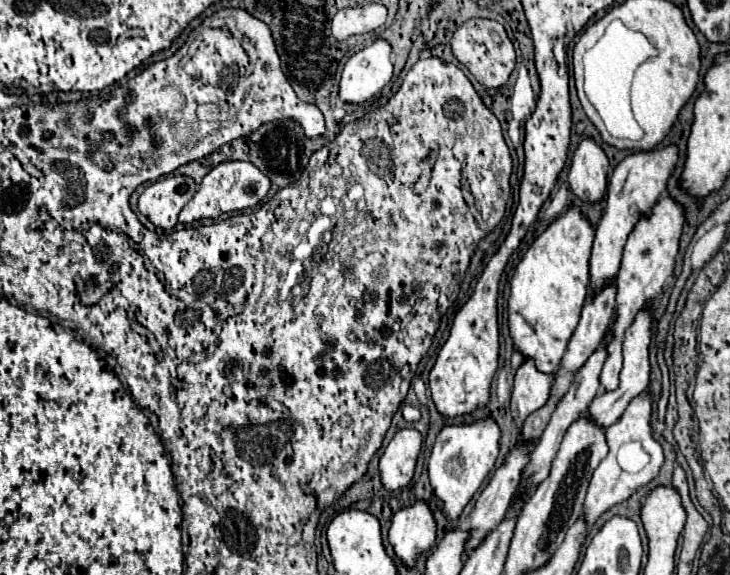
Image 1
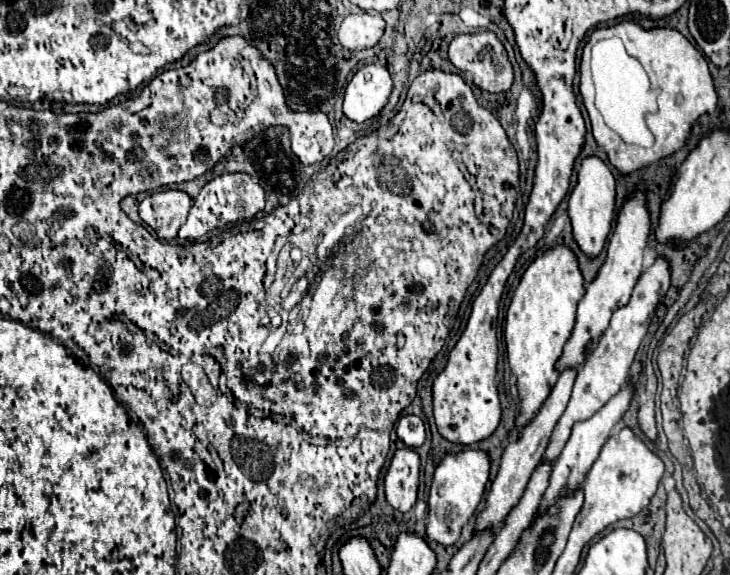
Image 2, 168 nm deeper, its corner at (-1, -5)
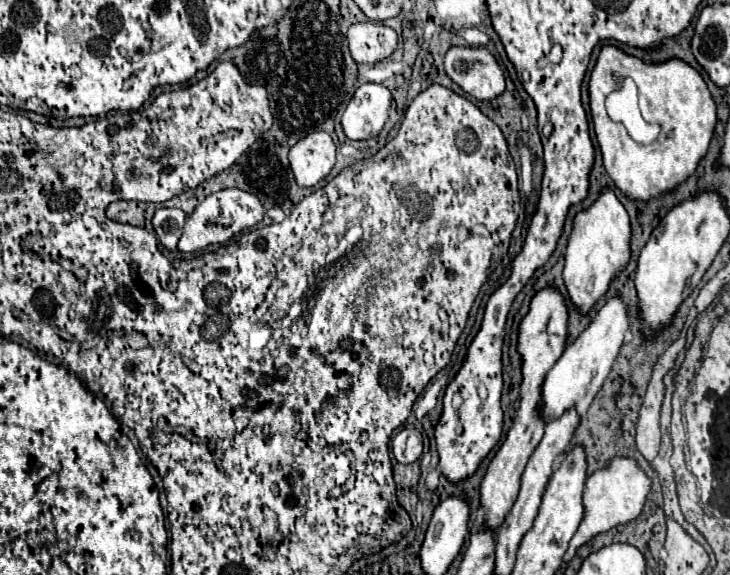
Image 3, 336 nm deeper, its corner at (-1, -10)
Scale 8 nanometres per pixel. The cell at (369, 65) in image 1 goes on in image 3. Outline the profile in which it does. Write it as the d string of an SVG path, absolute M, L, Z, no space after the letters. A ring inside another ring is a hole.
M380 83L360 85L342 115L342 127L346 137L358 141L380 133L388 119L390 103L392 95L384 85Z

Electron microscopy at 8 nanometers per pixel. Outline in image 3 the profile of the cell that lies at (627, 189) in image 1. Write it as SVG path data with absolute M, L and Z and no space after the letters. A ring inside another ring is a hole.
M620 295L610 297L596 311L596 315L590 319L586 329L574 339L574 343L570 343L564 349L562 357L546 373L546 379L542 385L542 415L546 419L556 419L570 407L576 407L580 415L586 415L594 395L600 391L604 379L608 377L620 353L628 327L630 327L630 319L628 319L628 307L624 299Z

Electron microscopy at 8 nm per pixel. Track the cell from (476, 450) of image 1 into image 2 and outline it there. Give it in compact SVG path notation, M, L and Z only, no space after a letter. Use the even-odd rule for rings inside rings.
M462 450L460 454L446 454L434 472L428 498L426 536L442 546L452 546L460 538L462 526L470 520L482 500L484 486L490 474L488 454L482 450Z

